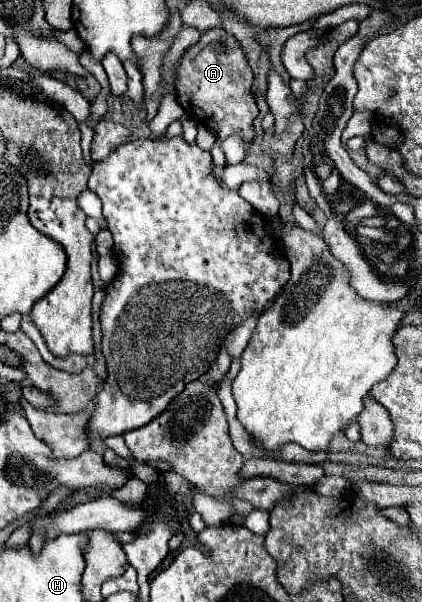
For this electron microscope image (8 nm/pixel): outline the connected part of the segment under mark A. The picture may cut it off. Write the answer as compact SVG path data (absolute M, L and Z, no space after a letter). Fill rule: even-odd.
M223 28L205 30L197 44L185 50L179 66L175 68L175 92L185 110L203 126L215 130L219 140L231 134L253 140L253 120L259 108L251 96L253 72L241 52L241 46Z

